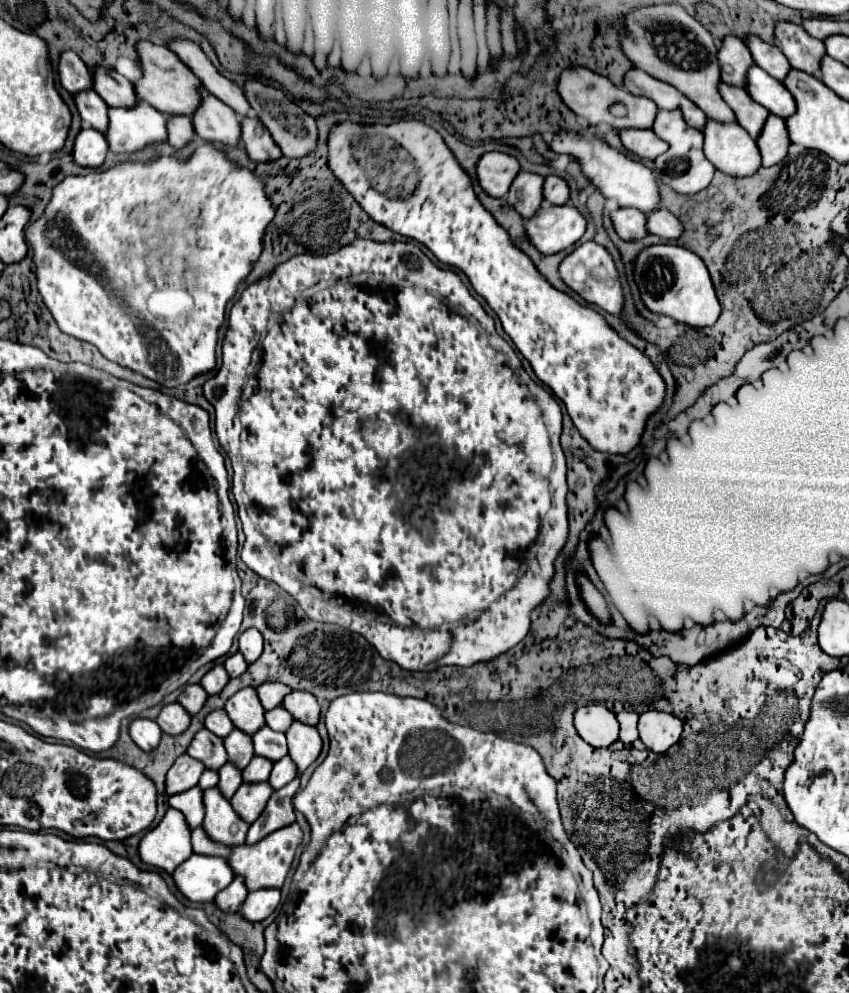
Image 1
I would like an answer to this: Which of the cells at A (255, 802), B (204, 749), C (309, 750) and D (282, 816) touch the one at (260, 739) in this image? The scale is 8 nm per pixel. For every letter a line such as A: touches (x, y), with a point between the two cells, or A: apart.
A: apart
B: apart
C: touches (286, 742)
D: apart

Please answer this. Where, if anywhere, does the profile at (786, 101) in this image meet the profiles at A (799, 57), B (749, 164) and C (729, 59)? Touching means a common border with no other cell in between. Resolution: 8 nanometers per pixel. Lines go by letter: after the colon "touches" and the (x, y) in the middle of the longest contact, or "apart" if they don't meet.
A: apart
B: apart
C: touches (747, 75)

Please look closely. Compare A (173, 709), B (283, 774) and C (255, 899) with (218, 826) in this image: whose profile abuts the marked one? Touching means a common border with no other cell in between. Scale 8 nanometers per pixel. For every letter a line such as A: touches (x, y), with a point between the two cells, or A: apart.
A: apart
B: apart
C: apart

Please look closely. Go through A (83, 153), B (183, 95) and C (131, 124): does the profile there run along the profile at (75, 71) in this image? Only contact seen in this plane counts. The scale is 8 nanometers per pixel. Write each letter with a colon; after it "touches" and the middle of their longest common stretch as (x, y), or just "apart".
A: apart
B: apart
C: apart

